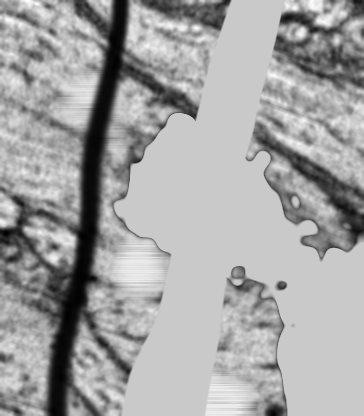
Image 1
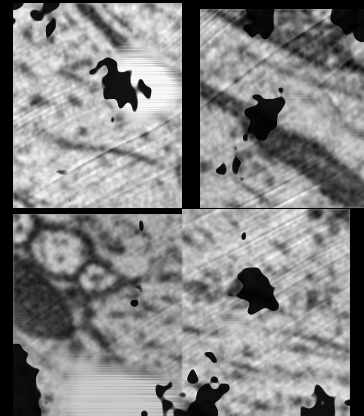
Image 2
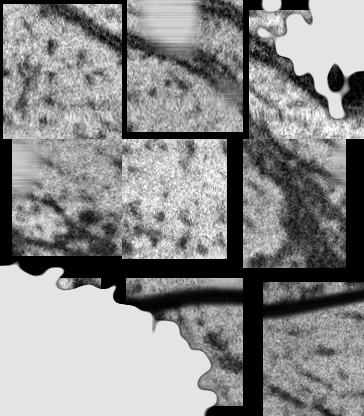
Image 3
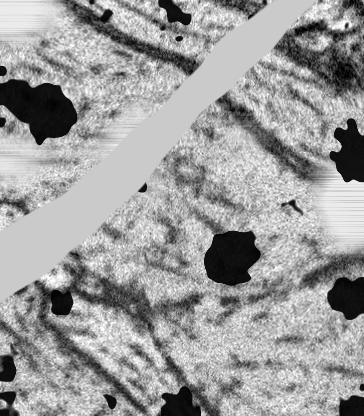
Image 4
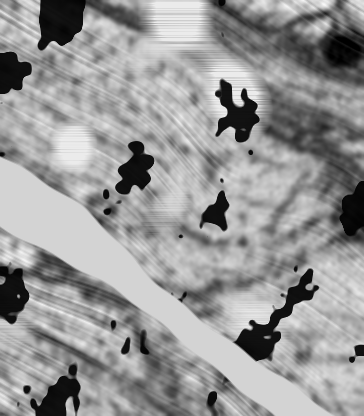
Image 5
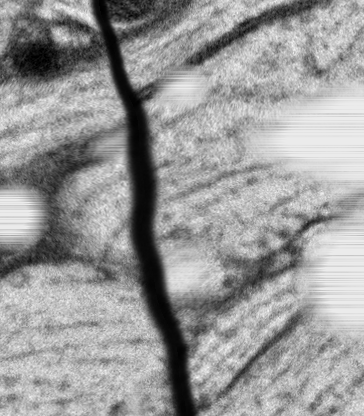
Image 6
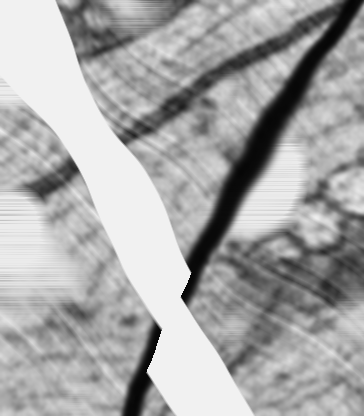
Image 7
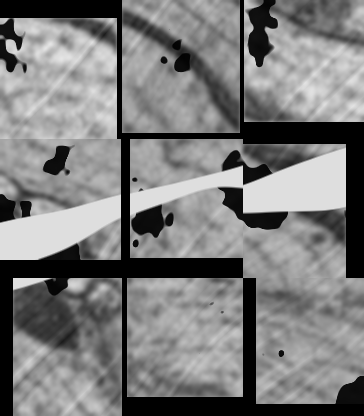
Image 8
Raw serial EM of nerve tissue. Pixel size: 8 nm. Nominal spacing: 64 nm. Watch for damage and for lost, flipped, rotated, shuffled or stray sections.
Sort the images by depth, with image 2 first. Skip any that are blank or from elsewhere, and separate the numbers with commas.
2, 8, 7, 1, 4, 6, 3, 5

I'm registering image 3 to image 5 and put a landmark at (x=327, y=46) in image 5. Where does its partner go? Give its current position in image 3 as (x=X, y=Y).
(x=333, y=80)

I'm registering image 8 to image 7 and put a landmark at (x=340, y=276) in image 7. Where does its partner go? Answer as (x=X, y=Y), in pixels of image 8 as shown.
(x=59, y=318)

